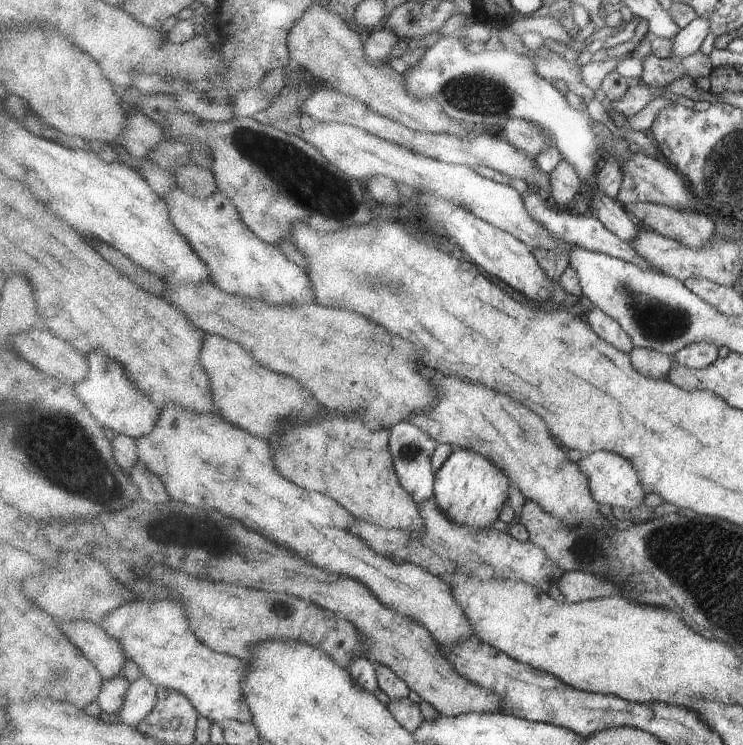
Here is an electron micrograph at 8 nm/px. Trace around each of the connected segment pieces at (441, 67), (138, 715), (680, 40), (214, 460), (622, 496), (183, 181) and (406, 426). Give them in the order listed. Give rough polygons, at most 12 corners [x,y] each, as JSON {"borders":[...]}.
{"borders":[[[440,35],[408,67],[413,98],[499,133],[551,130],[592,215],[621,240],[640,228],[597,188],[601,134],[523,51]],[[145,675],[129,680],[118,714],[137,728],[155,708],[159,687]],[[697,18],[673,39],[673,56],[699,52],[711,33],[711,22]],[[165,406],[138,439],[171,500],[359,580],[441,646],[475,628],[447,578],[394,563],[270,441]],[[615,452],[579,461],[601,505],[639,510],[645,495],[631,462]],[[183,166],[177,186],[197,198],[218,191],[212,169]],[[415,424],[391,429],[397,476],[413,500],[434,495],[438,442]]]}

